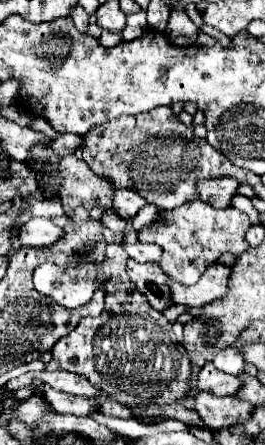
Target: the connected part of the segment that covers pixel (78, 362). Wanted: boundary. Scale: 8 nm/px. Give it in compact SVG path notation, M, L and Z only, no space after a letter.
M107 245L107 255L101 265L79 265L79 267L57 267L53 263L41 263L33 273L35 289L41 295L51 297L55 303L63 307L79 307L85 305L93 291L103 287L105 291L115 291L105 296L105 309L99 317L85 317L81 323L59 343L55 343L53 359L59 361L61 369L75 371L85 375L95 387L99 387L111 399L127 405L129 409L143 409L147 405L165 405L179 403L185 399L187 389L191 385L191 361L185 355L185 347L171 333L171 323L159 311L153 311L147 298L129 279L126 266L129 255L123 245Z

